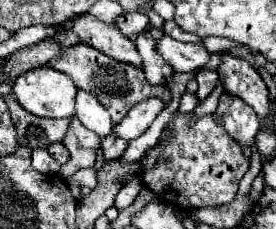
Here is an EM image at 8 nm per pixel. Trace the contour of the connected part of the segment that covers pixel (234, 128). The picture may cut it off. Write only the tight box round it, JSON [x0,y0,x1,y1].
[218,92,260,146]

